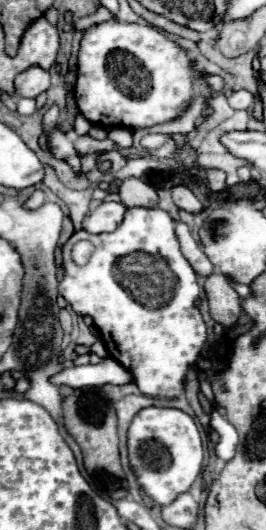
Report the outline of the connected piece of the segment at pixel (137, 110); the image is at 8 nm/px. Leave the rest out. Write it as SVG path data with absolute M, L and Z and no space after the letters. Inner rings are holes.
M108 20L88 28L78 52L78 80L74 86L80 112L96 126L148 128L176 118L176 110L194 98L188 66L176 58L180 46L156 28ZM138 64L138 66L136 66Z

